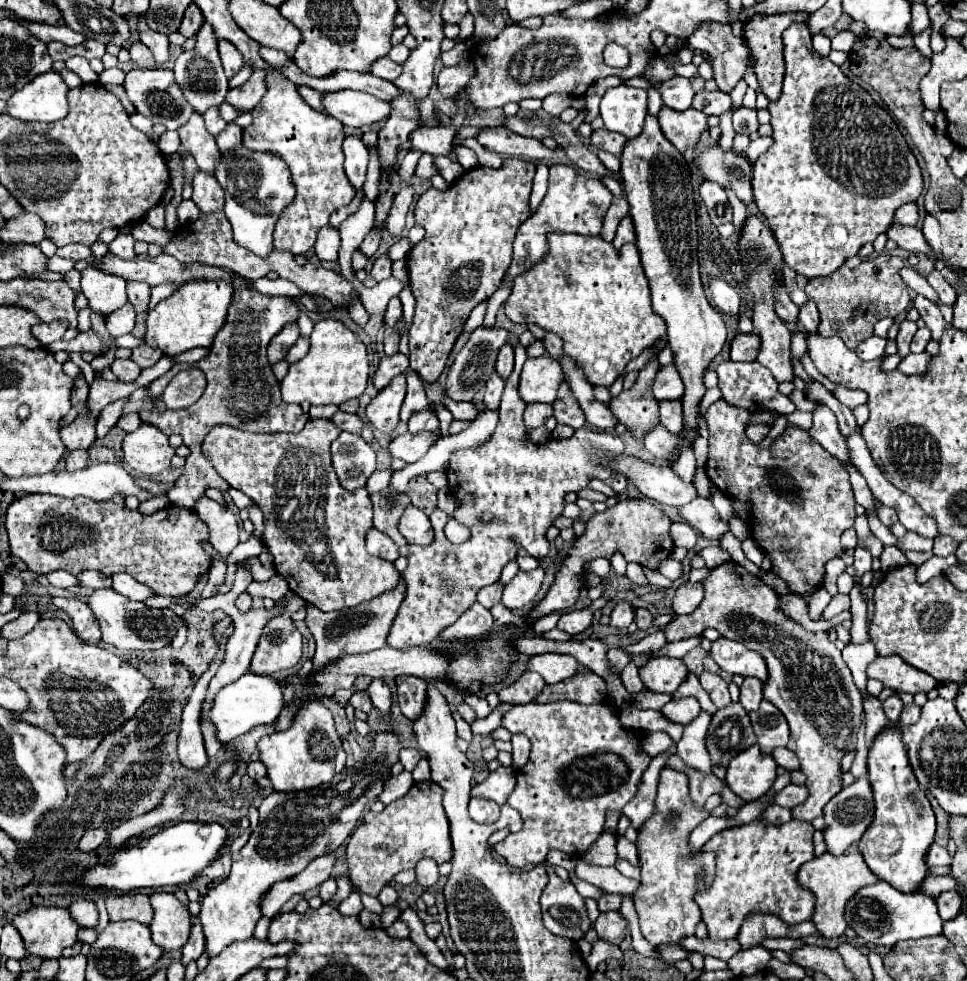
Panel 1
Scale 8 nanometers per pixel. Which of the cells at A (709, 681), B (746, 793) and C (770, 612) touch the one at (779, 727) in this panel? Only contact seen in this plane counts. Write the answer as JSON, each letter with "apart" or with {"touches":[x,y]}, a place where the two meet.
{"A":"apart","B":{"touches":[762,750]},"C":{"touches":[783,716]}}

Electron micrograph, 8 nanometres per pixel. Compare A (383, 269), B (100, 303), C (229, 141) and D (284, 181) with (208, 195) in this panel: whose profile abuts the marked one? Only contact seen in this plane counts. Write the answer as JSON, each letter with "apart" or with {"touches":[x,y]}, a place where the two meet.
{"A":"apart","B":"apart","C":"apart","D":{"touches":[222,189]}}

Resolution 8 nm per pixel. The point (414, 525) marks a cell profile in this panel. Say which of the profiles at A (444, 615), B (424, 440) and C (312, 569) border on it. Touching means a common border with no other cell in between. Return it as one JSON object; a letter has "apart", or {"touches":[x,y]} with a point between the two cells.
{"A":{"touches":[433,534]},"B":"apart","C":"apart"}

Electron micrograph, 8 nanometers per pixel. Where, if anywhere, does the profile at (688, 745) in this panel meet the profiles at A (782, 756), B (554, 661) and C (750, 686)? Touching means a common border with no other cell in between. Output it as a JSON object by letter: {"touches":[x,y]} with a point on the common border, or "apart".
{"A":"apart","B":"apart","C":"apart"}

